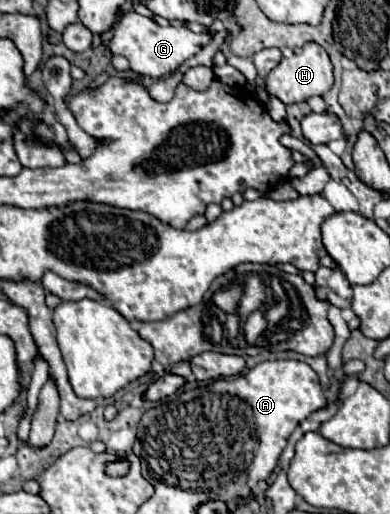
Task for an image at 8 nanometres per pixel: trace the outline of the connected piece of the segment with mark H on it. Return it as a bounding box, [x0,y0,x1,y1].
[265,42,333,104]

